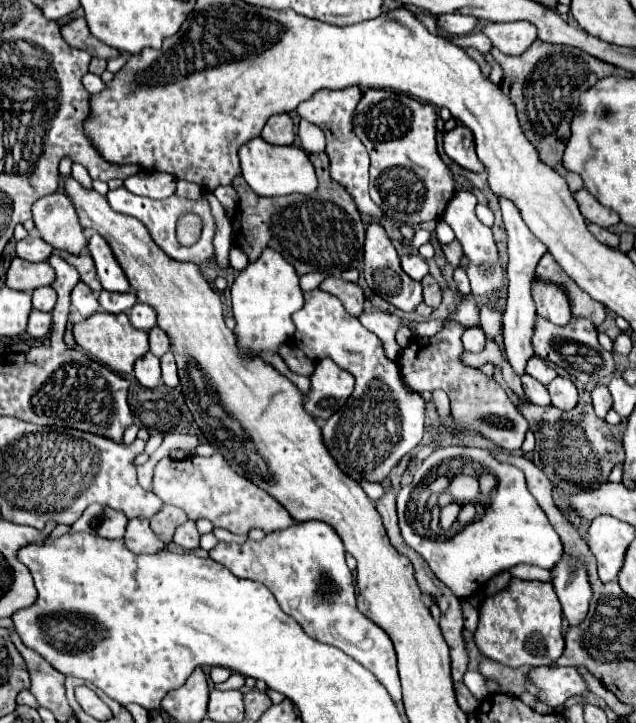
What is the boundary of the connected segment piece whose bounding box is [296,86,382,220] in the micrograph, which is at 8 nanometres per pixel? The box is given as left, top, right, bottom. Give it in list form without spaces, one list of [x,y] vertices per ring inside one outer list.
[[[348,86],[342,90],[320,90],[320,92],[314,92],[302,104],[298,104],[296,112],[300,118],[316,124],[326,134],[326,154],[330,158],[330,178],[346,188],[346,192],[356,202],[358,212],[368,214],[374,220],[380,220],[382,210],[372,202],[368,194],[368,166],[370,166],[368,152],[364,144],[352,134],[352,112],[360,96],[362,96],[360,86]]]

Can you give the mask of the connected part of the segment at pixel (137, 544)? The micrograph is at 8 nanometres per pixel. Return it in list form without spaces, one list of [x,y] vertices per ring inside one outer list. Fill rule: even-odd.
[[[132,518],[128,522],[128,528],[126,528],[126,546],[132,550],[132,552],[162,552],[166,550],[166,542],[162,542],[150,528],[148,520],[146,518]]]

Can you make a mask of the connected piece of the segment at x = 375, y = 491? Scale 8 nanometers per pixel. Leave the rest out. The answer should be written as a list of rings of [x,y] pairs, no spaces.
[[[362,480],[362,488],[364,488],[364,492],[368,494],[368,498],[370,498],[370,500],[378,500],[378,498],[384,494],[384,488],[382,488],[378,482]]]

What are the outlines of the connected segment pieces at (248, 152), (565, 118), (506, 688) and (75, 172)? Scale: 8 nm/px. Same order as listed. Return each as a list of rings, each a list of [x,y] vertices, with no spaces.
[[[254,138],[242,144],[238,156],[242,164],[242,176],[258,196],[286,196],[294,192],[310,194],[316,188],[316,174],[312,162],[300,146],[274,146],[262,138]]]
[[[539,38],[524,54],[516,58],[504,56],[496,48],[492,48],[490,52],[496,58],[496,62],[500,62],[500,66],[504,68],[504,78],[500,86],[516,104],[518,120],[526,136],[532,140],[532,144],[536,144],[540,158],[548,162],[548,166],[556,168],[560,176],[564,176],[572,192],[578,192],[584,186],[582,178],[562,166],[562,154],[570,138],[570,122],[574,110],[578,108],[580,94],[602,78],[604,62],[578,48],[548,44]]]
[[[482,658],[478,664],[478,672],[490,680],[496,680],[504,694],[520,696],[524,692],[524,686],[528,684],[528,672],[532,668],[508,668],[504,664],[492,662],[488,658]]]
[[[74,164],[72,166],[72,176],[84,186],[84,188],[92,188],[92,178],[88,174],[88,170],[82,164]]]

